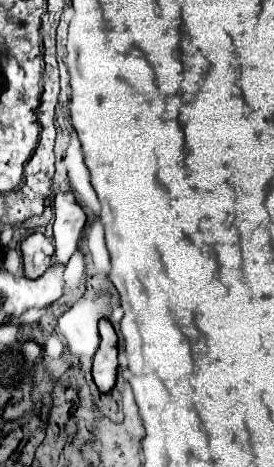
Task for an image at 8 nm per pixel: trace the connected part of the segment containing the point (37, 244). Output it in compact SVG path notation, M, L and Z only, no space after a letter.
M34 233L22 241L22 259L24 259L24 275L28 279L42 277L52 265L54 245L42 233Z

